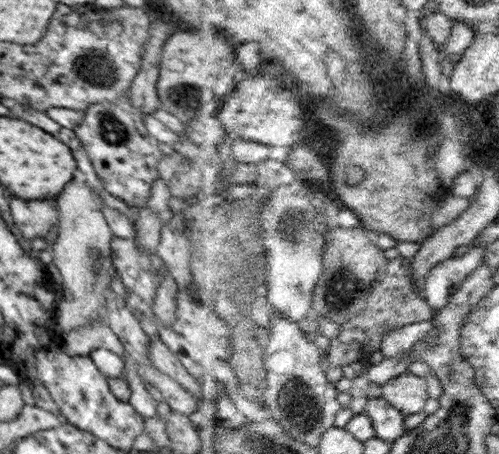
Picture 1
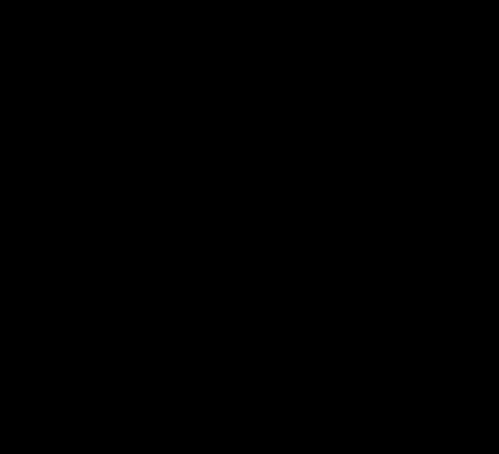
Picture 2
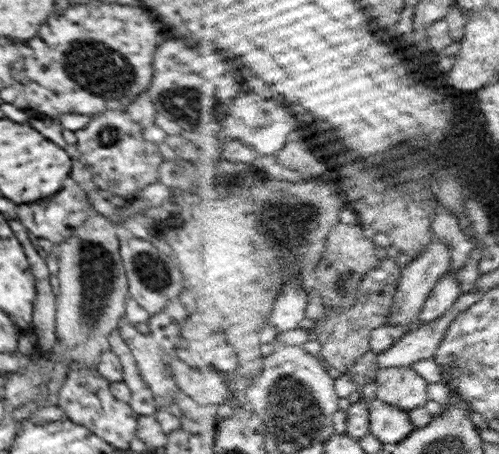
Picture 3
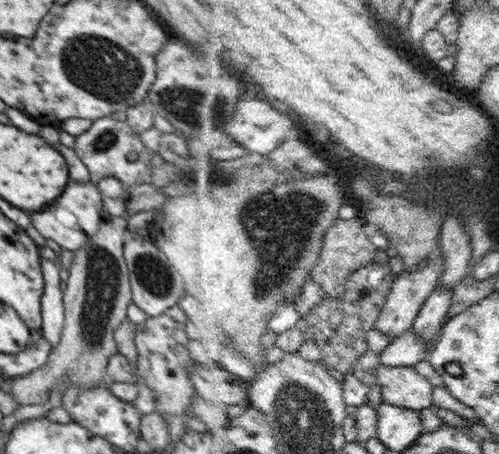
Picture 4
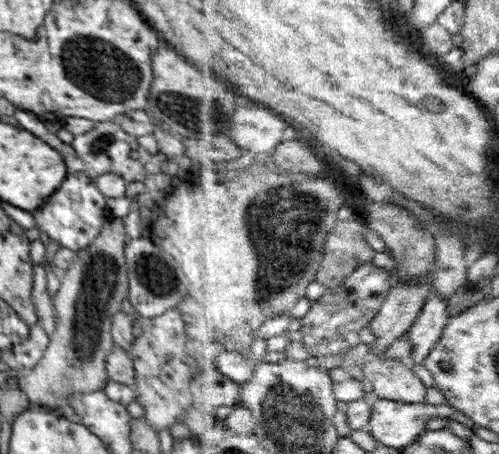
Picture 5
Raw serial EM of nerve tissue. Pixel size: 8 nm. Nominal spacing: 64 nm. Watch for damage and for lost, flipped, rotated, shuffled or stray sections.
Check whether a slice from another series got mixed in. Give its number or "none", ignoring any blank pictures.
none

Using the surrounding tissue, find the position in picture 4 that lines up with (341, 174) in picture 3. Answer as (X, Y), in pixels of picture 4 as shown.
(345, 172)

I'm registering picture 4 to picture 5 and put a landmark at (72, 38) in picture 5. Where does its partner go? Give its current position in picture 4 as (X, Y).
(73, 37)

